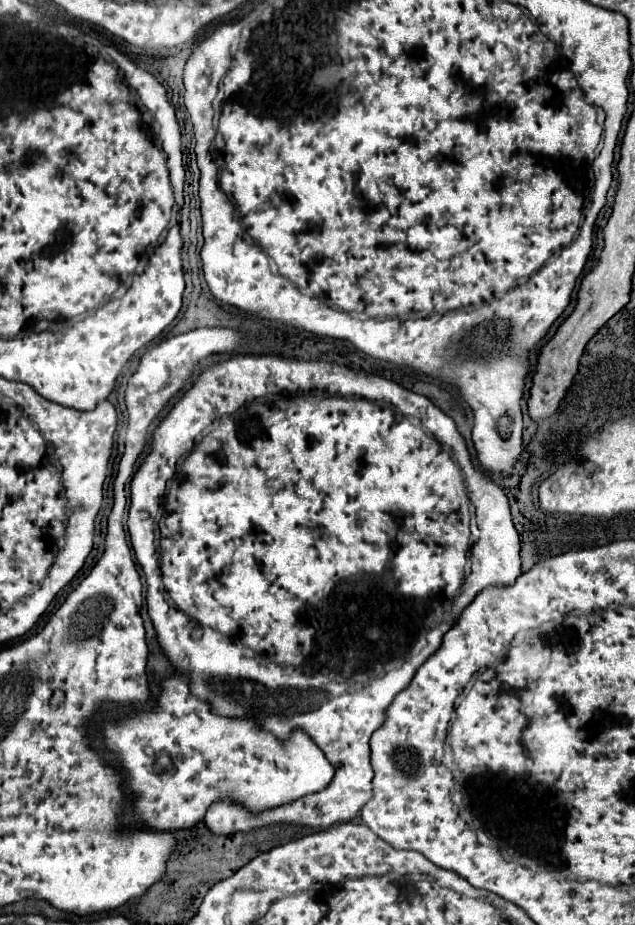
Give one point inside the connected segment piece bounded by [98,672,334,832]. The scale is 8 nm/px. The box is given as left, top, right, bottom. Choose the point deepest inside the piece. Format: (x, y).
(178, 757)

